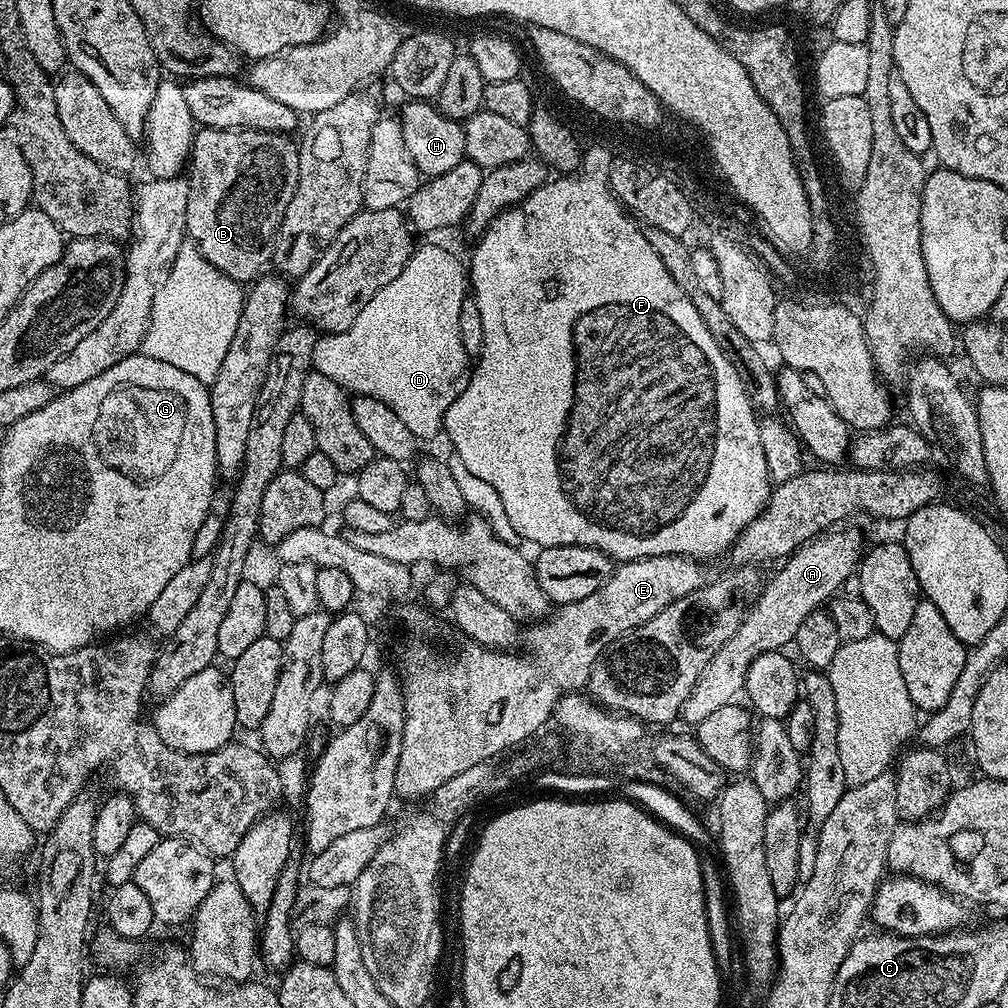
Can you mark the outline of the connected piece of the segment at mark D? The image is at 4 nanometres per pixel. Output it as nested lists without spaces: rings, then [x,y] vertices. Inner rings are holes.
[[[424,244],[421,248],[419,245],[413,251],[412,257],[406,262],[402,274],[398,274],[398,278],[394,278],[394,282],[390,282],[390,286],[382,286],[382,290],[378,290],[378,294],[374,294],[374,298],[370,298],[370,302],[366,302],[366,306],[362,306],[358,318],[354,318],[354,326],[350,326],[339,334],[332,334],[327,338],[317,339],[314,346],[314,354],[312,355],[312,367],[315,371],[326,374],[326,378],[334,381],[339,388],[358,396],[372,396],[375,400],[380,400],[386,406],[390,406],[390,410],[394,410],[394,414],[398,414],[398,418],[402,418],[402,422],[406,422],[406,426],[421,441],[428,440],[431,436],[437,435],[439,437],[444,427],[446,410],[450,408],[454,398],[458,398],[462,394],[462,390],[468,384],[470,375],[470,357],[467,350],[462,346],[462,338],[458,334],[458,314],[462,310],[465,299],[465,265],[463,268],[446,249],[439,248],[436,244]]]

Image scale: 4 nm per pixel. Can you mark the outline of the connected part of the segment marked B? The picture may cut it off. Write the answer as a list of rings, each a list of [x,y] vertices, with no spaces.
[[[206,128],[197,131],[192,141],[190,172],[188,180],[188,201],[184,215],[186,236],[223,276],[237,282],[252,282],[257,279],[260,267],[266,264],[266,256],[260,251],[264,243],[275,237],[290,198],[298,186],[297,141],[283,132],[263,132],[257,128]]]

